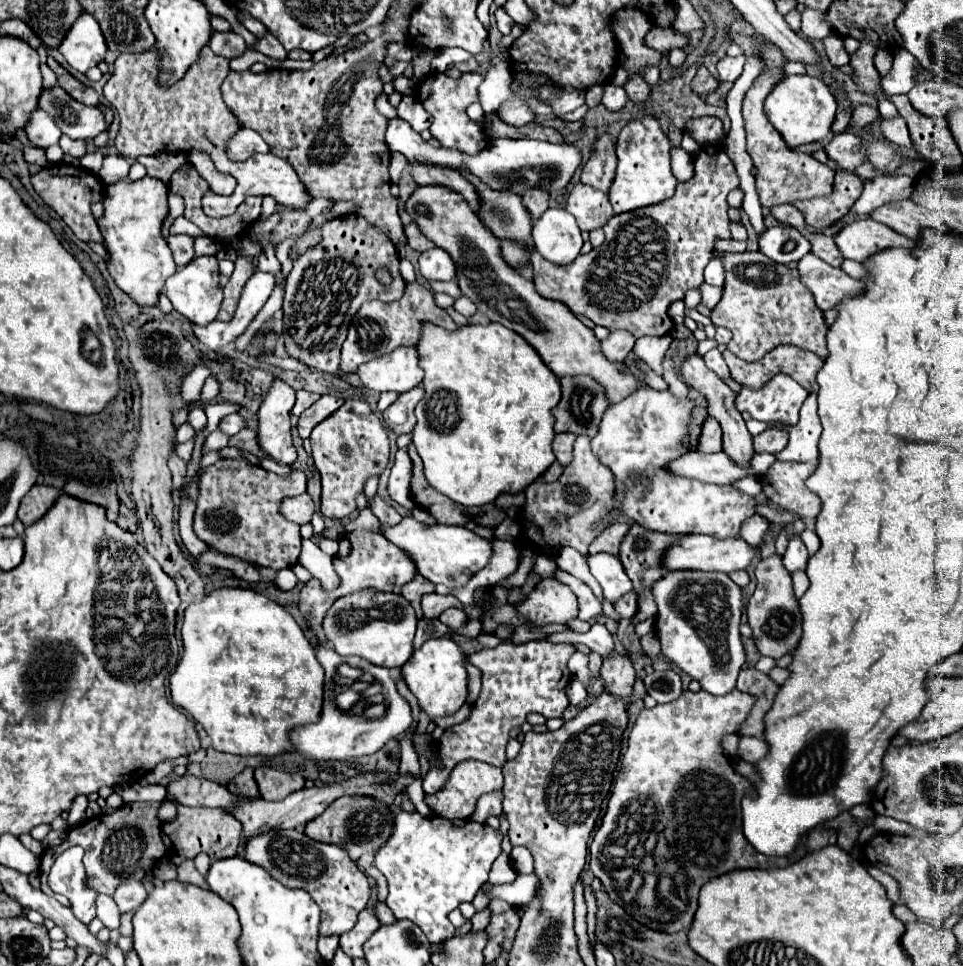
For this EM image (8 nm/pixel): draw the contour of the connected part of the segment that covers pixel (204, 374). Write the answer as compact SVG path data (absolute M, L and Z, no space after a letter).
M197 365L194 370L182 380L182 386L180 386L182 402L202 404L202 400L200 400L200 390L202 390L204 380L206 380L210 374L210 370L205 365Z

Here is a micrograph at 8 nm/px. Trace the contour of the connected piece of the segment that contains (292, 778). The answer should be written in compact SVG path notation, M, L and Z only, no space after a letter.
M256 768L254 778L264 800L282 800L288 794L304 788L304 778L300 774L288 774L274 768Z

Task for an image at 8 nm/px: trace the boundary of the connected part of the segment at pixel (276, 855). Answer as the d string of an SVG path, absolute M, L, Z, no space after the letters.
M276 830L252 838L244 850L244 858L262 866L274 880L288 888L302 888L314 896L320 906L320 936L342 936L354 928L358 914L366 908L370 898L370 884L366 874L350 860L346 850L334 844L322 844L298 830Z

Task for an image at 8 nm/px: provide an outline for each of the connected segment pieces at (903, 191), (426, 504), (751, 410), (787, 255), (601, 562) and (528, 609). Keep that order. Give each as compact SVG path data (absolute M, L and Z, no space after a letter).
M878 176L868 180L868 186L864 188L862 196L856 200L852 214L870 214L878 206L884 206L892 200L906 200L912 194L912 178L910 176Z
M414 444L408 446L408 452L410 452L410 458L412 458L412 464L414 464L414 470L412 470L412 498L416 502L416 506L420 506L422 510L430 512L438 524L458 524L458 526L464 526L468 522L468 514L480 514L480 512L488 512L488 510L494 510L494 504L486 504L482 508L464 508L464 506L458 506L456 502L448 500L444 494L438 494L428 482L426 482L426 476L424 476L424 470L422 470L422 460L418 456L418 452L414 450Z
M778 374L774 376L764 388L760 390L750 390L742 386L742 392L736 396L736 408L740 412L748 412L752 418L756 420L764 420L764 422L788 422L788 424L796 424L798 422L798 412L802 402L806 400L808 392L792 378L788 378L786 374Z
M776 224L760 236L758 250L774 262L788 264L798 262L802 256L806 256L810 252L810 242L796 228Z
M594 554L588 558L588 566L592 576L604 590L604 598L614 604L626 592L632 590L632 582L624 572L624 566L618 556L612 554Z
M542 580L528 598L516 606L520 614L528 618L532 626L544 626L550 622L566 624L578 616L576 594L558 580Z

